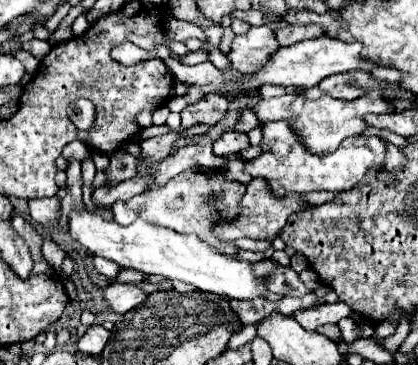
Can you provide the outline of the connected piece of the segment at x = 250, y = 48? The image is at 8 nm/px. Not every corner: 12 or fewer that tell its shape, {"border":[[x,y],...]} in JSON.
{"border":[[252,26],[234,36],[230,68],[256,72],[280,46],[272,28]]}

